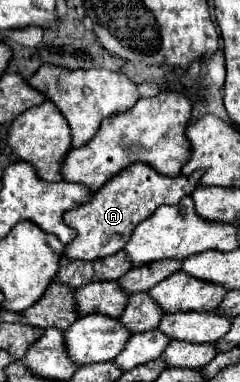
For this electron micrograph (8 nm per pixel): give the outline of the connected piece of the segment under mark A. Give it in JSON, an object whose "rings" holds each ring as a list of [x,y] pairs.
{"rings":[[[143,162],[127,166],[123,172],[113,176],[99,192],[95,192],[95,196],[87,204],[69,210],[63,216],[65,224],[77,230],[77,238],[65,246],[65,256],[73,260],[97,260],[117,254],[125,248],[135,226],[149,218],[157,206],[179,204],[181,198],[191,196],[199,184],[199,176],[203,176],[203,172],[193,172],[191,176],[179,174],[169,178]]]}

